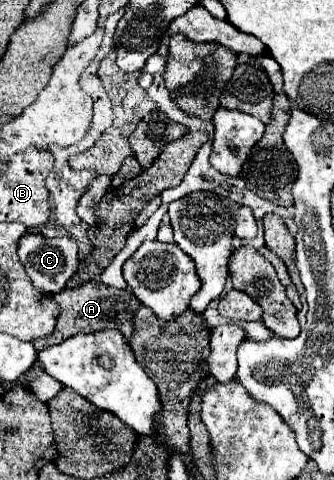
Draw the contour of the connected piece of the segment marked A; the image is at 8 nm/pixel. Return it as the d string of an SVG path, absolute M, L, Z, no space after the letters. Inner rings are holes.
M87 282L79 288L65 288L63 292L55 294L55 302L61 306L61 314L57 318L57 328L51 336L45 336L43 340L35 340L33 346L37 350L43 350L53 344L61 344L63 340L75 336L75 334L87 334L87 332L97 332L105 328L117 328L125 338L131 338L133 334L133 322L127 320L127 314L133 316L137 308L141 306L139 300L129 292L129 290L117 290L111 286L105 286L101 282Z

